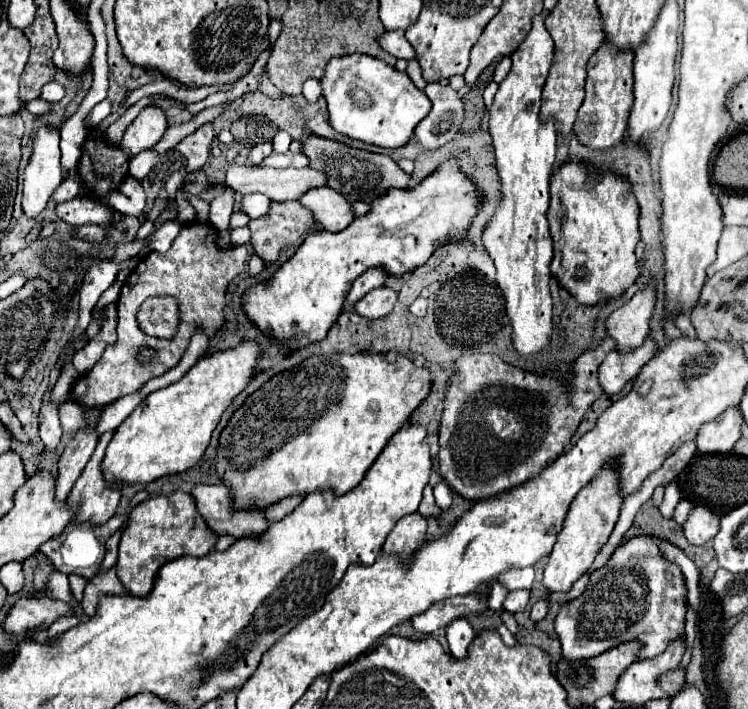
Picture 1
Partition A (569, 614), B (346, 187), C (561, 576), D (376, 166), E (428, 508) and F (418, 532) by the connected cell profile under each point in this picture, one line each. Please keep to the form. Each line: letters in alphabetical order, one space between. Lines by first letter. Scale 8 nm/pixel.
A
B D
C
E
F

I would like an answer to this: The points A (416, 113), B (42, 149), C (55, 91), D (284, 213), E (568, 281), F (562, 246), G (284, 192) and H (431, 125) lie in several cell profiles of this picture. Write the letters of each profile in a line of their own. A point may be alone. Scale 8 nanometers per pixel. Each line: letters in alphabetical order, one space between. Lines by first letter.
A
B
C
D
E F
G
H

